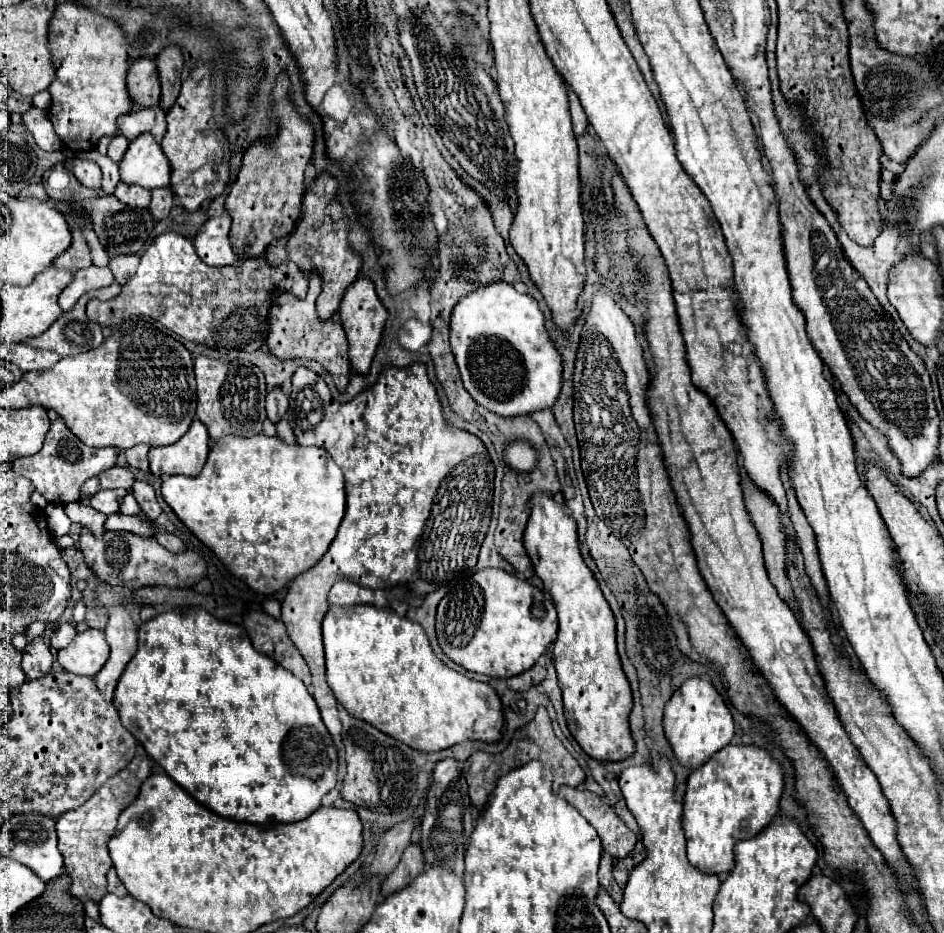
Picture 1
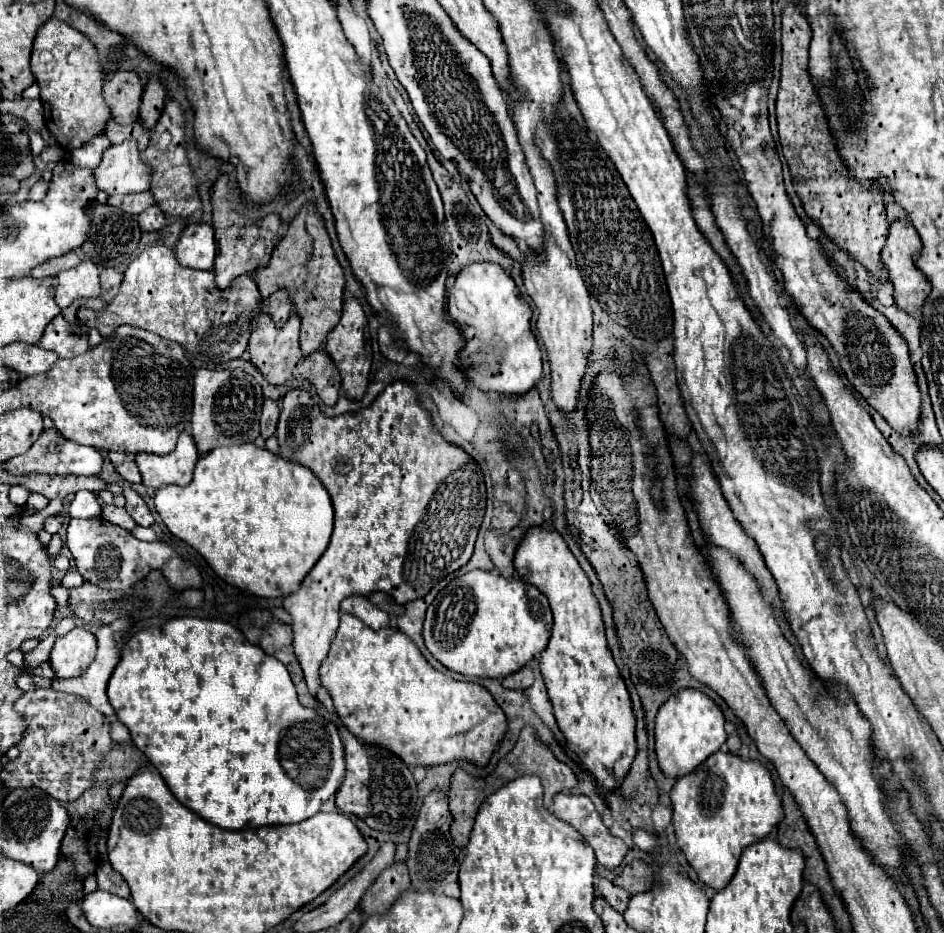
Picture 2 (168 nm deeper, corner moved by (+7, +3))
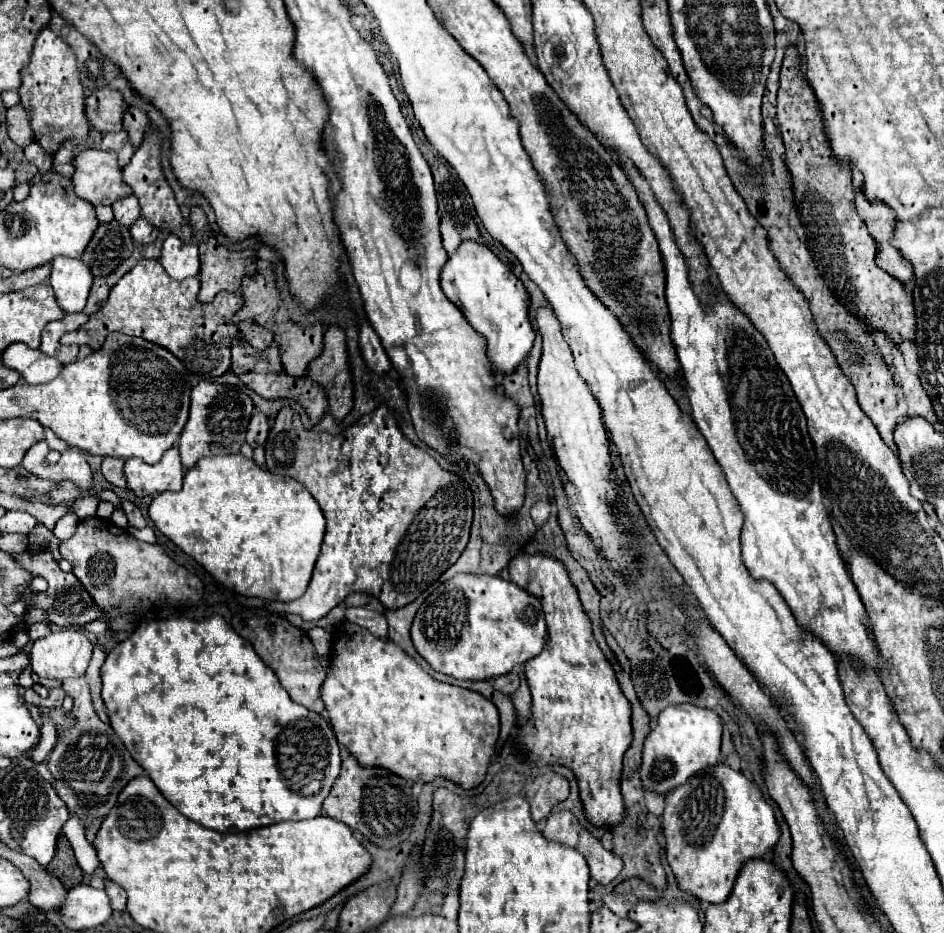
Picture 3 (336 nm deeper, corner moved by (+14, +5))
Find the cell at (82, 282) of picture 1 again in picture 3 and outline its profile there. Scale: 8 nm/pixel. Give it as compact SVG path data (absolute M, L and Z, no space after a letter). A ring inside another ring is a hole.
M56 256L52 260L50 286L56 294L56 302L66 312L82 312L86 306L86 298L92 286L92 272L84 266L82 260Z

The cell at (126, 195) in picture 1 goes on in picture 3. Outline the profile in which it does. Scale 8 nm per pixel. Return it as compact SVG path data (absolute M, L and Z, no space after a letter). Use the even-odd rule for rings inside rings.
M126 196L112 204L114 218L120 222L120 226L132 226L140 216L140 206L136 196Z

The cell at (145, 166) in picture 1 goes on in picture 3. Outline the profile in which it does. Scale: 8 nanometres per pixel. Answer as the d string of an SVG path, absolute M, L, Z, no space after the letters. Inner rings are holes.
M82 150L74 158L74 168L74 192L94 206L112 206L116 200L132 194L122 182L122 170L118 168L114 152Z

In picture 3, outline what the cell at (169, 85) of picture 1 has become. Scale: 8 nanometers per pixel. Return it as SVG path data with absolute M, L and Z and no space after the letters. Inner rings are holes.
M128 108L124 112L124 122L122 122L124 130L128 132L128 138L132 142L134 148L138 148L142 144L142 138L144 138L144 132L148 128L148 116L146 112L138 110L138 108Z

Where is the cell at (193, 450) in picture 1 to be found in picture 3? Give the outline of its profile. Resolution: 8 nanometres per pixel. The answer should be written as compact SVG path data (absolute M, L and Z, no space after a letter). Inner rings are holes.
M170 448L158 464L144 464L140 458L128 458L124 464L124 476L128 488L136 496L156 496L166 490L180 490L184 468L178 456L178 448Z

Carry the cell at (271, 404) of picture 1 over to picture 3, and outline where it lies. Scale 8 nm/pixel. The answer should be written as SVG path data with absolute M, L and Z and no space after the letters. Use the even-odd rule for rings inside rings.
M256 410L256 412L252 414L250 424L248 424L246 442L248 442L252 448L262 446L262 444L266 442L266 438L268 438L268 430L270 430L270 426L268 426L268 418L266 418L262 412Z

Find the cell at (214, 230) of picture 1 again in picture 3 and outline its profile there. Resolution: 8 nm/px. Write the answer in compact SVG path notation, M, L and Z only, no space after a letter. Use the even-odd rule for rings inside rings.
M170 234L162 244L160 264L174 280L184 280L190 276L198 276L200 258L196 244L184 244L180 238Z

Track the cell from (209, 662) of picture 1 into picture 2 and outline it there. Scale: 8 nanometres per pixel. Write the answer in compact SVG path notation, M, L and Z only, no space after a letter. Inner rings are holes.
M183 616L173 618L165 622L163 626L149 626L139 632L135 632L121 654L121 660L108 682L107 696L117 718L129 728L131 738L135 746L149 758L149 762L159 770L163 780L167 782L169 790L175 794L175 798L191 808L195 814L199 814L203 820L217 824L219 828L227 830L249 830L259 826L273 826L273 824L297 824L313 814L319 812L321 804L339 790L345 774L345 760L343 760L343 744L339 736L327 738L327 720L317 710L305 708L297 700L295 686L291 682L291 676L287 668L275 660L273 656L267 656L259 646L245 640L245 636L239 632L239 628L231 626L229 622L221 620L203 620L197 616Z

